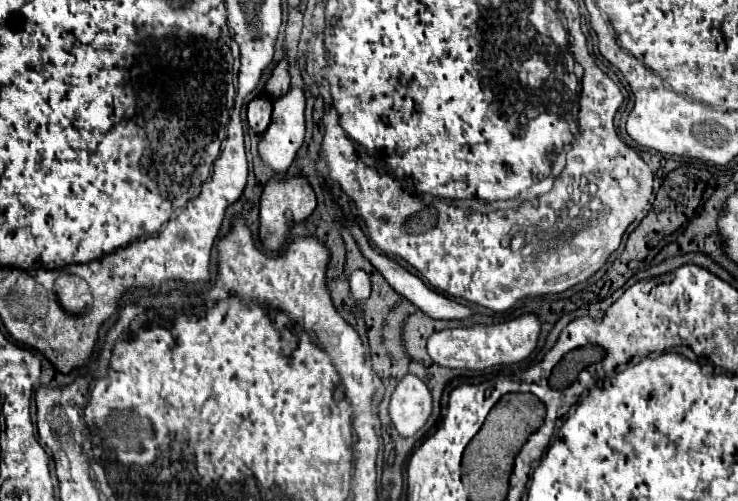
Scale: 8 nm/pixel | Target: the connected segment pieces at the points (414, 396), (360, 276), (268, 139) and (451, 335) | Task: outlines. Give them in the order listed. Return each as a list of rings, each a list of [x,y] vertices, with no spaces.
[[[406,375],[390,401],[390,417],[396,431],[404,437],[412,437],[424,427],[432,413],[432,395],[428,387],[416,377]]]
[[[356,271],[350,275],[350,291],[356,299],[368,299],[370,297],[370,277],[364,271]]]
[[[290,87],[288,93],[284,93],[282,97],[278,97],[274,101],[272,123],[264,131],[260,145],[258,145],[258,151],[260,151],[262,161],[266,165],[270,165],[274,169],[274,175],[278,175],[278,177],[290,167],[290,163],[296,157],[296,151],[300,149],[300,145],[304,141],[304,107],[306,107],[304,89],[298,89],[298,87]]]
[[[524,313],[516,319],[498,325],[472,325],[472,327],[450,327],[436,331],[428,337],[428,355],[440,367],[448,369],[486,369],[492,365],[510,365],[526,359],[540,337],[540,321],[534,313]]]

